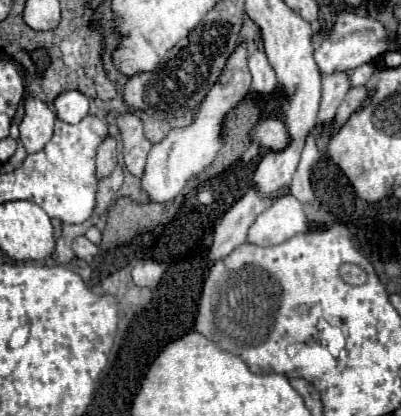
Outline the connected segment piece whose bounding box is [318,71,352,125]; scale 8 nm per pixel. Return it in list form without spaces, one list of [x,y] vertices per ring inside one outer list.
[[[336,73],[336,75],[322,75],[322,103],[320,103],[320,113],[318,113],[318,123],[326,125],[332,121],[340,101],[352,87],[350,75],[348,73]]]

